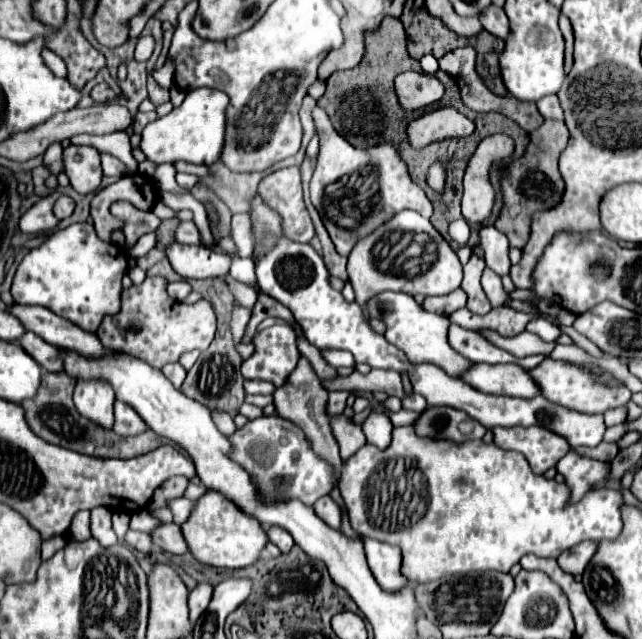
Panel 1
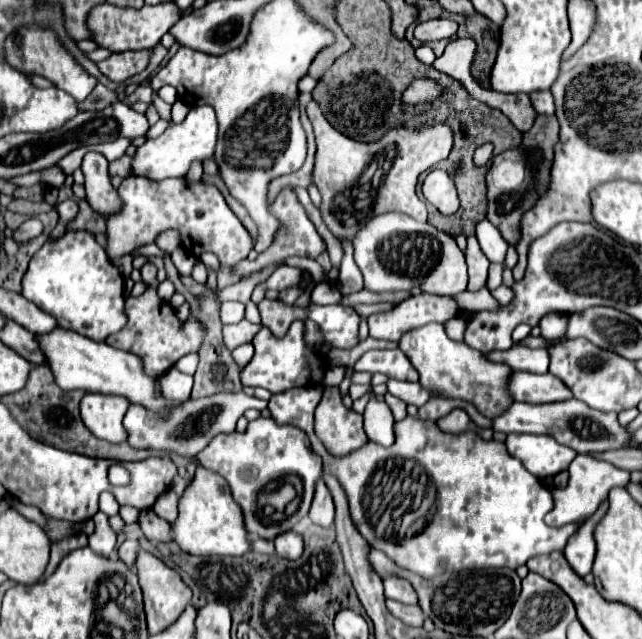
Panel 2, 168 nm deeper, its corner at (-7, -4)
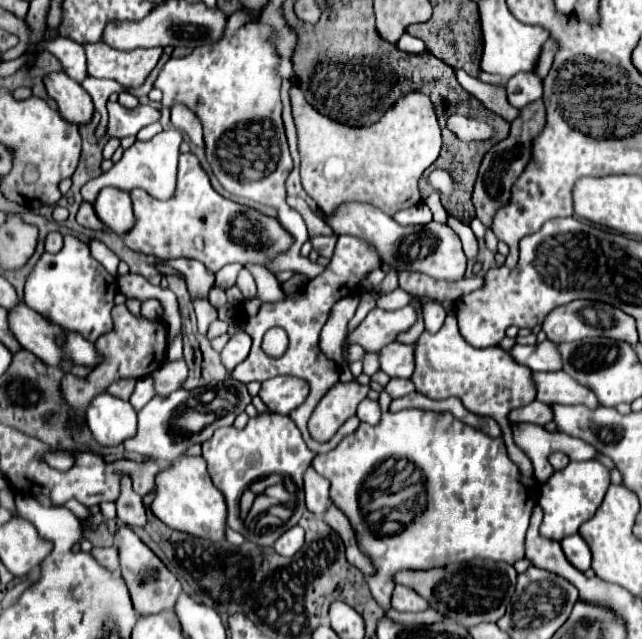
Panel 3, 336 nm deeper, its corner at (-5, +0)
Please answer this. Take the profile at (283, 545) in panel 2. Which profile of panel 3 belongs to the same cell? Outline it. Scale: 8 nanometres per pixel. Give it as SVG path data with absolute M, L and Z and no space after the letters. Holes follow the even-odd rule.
M293 526L275 542L275 550L281 556L293 556L295 552L299 552L301 546L303 546L303 528L301 526Z

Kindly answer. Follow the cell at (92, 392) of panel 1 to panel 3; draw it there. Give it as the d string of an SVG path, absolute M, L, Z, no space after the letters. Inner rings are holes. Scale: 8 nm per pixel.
M99 394L87 408L87 426L101 446L119 446L135 434L137 412L125 400Z

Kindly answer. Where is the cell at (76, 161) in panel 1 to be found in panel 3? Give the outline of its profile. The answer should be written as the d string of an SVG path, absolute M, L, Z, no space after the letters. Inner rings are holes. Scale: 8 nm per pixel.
M103 188L99 192L95 212L99 220L119 236L125 236L131 230L131 224L135 224L131 198L127 192L117 188Z

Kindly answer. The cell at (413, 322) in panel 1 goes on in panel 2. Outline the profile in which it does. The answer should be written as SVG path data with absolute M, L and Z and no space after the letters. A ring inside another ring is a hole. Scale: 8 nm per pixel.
M433 322L433 324L425 324L425 326L405 332L399 340L399 348L409 358L409 362L415 366L415 370L421 376L419 382L427 390L437 390L445 394L445 398L467 400L475 404L477 410L487 418L499 416L513 402L509 394L505 392L507 390L505 380L509 380L511 368L505 364L485 360L479 350L473 350L463 342L453 342L445 334L443 324Z

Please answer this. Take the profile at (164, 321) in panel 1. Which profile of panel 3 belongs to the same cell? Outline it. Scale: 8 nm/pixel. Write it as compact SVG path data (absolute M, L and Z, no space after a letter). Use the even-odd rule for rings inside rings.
M125 304L113 308L113 322L115 328L109 334L103 334L95 344L99 352L103 352L103 364L87 374L87 378L77 378L73 374L65 374L61 392L63 400L71 406L75 412L77 426L83 426L85 422L85 410L89 402L109 388L109 384L121 380L121 378L145 378L151 372L159 370L165 362L165 348L167 348L167 332L161 322L149 322L147 318L133 316Z

